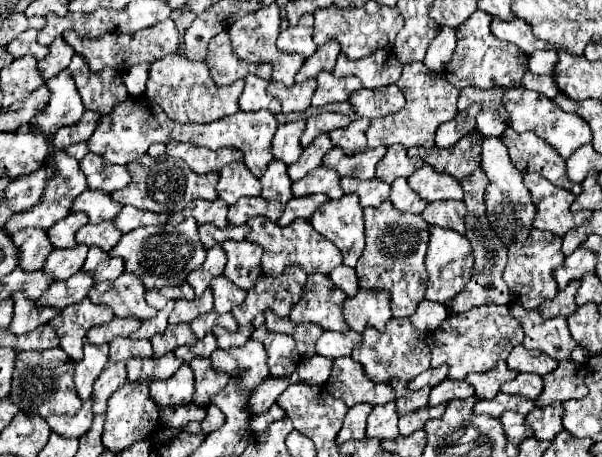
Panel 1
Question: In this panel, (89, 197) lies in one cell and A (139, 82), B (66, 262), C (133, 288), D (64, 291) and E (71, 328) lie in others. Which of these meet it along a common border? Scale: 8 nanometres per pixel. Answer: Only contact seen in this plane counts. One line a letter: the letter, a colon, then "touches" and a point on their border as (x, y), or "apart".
A: apart
B: apart
C: apart
D: apart
E: apart

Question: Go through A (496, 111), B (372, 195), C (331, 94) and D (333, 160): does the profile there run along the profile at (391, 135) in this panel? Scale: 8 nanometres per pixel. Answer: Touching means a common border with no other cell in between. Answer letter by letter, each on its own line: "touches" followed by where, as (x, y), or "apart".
A: touches (457, 101)
B: apart
C: apart
D: touches (377, 146)

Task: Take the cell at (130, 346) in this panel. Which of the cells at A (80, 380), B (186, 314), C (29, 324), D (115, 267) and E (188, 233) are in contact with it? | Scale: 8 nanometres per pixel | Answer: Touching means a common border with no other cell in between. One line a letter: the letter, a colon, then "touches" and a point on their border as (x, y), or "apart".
A: touches (108, 351)
B: apart
C: apart
D: apart
E: apart

